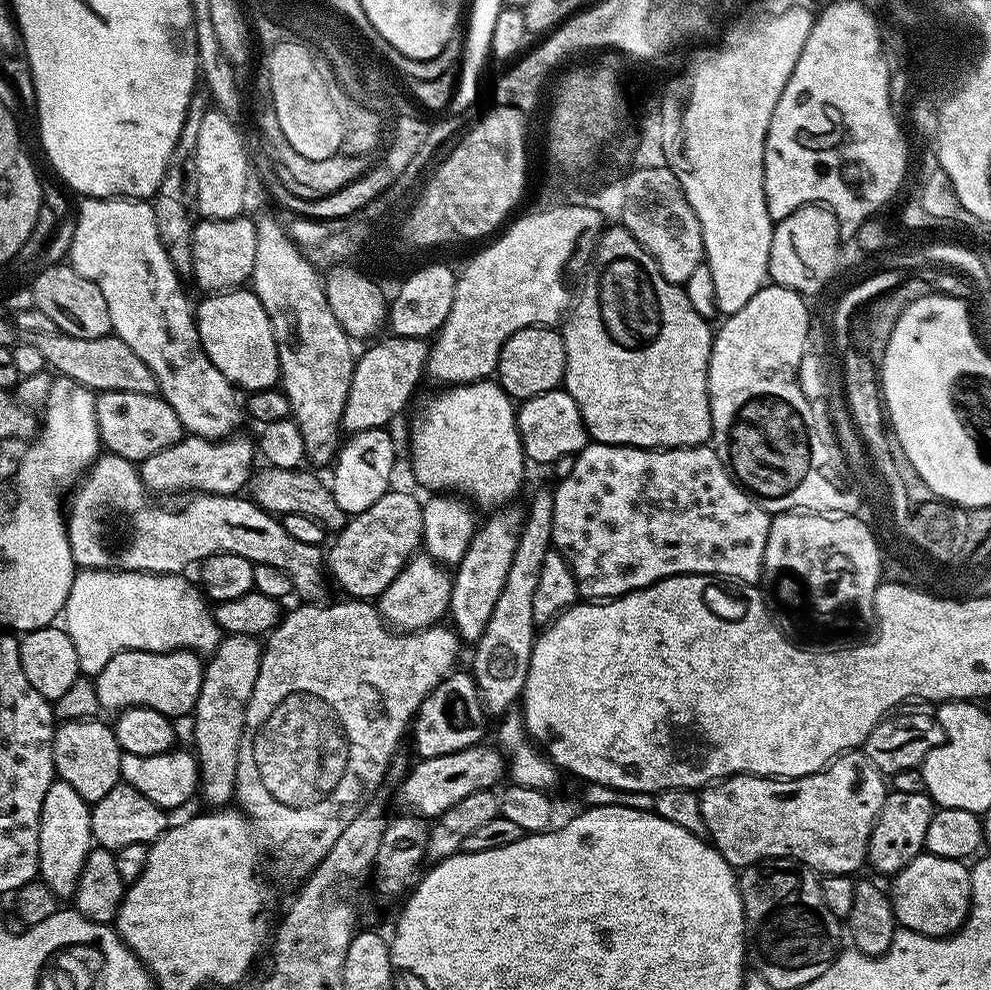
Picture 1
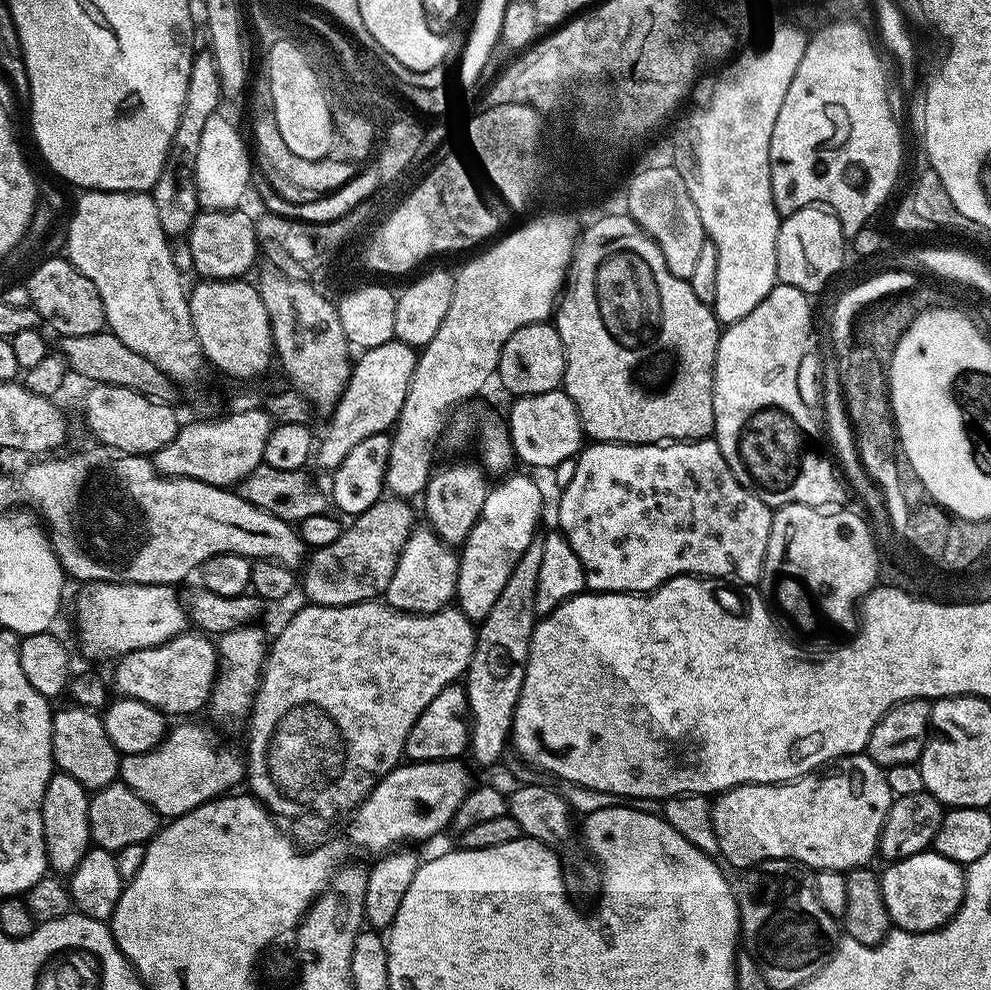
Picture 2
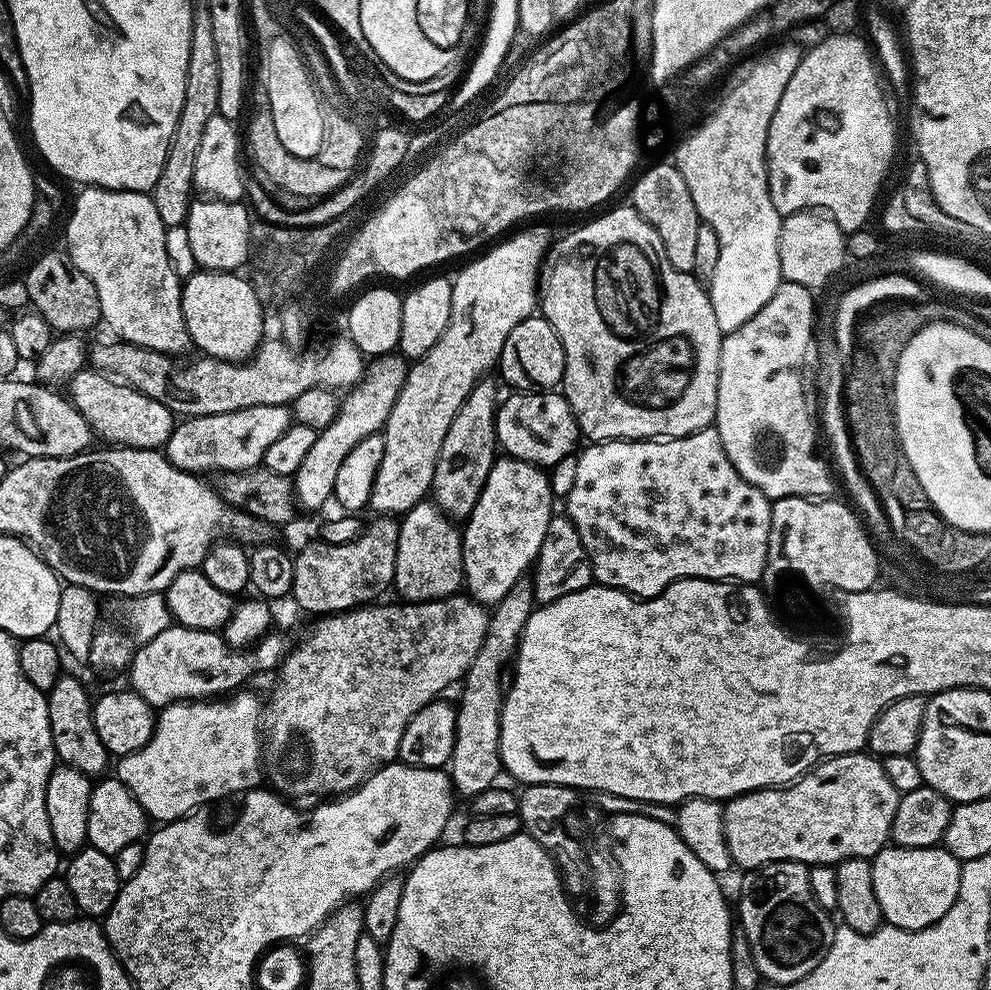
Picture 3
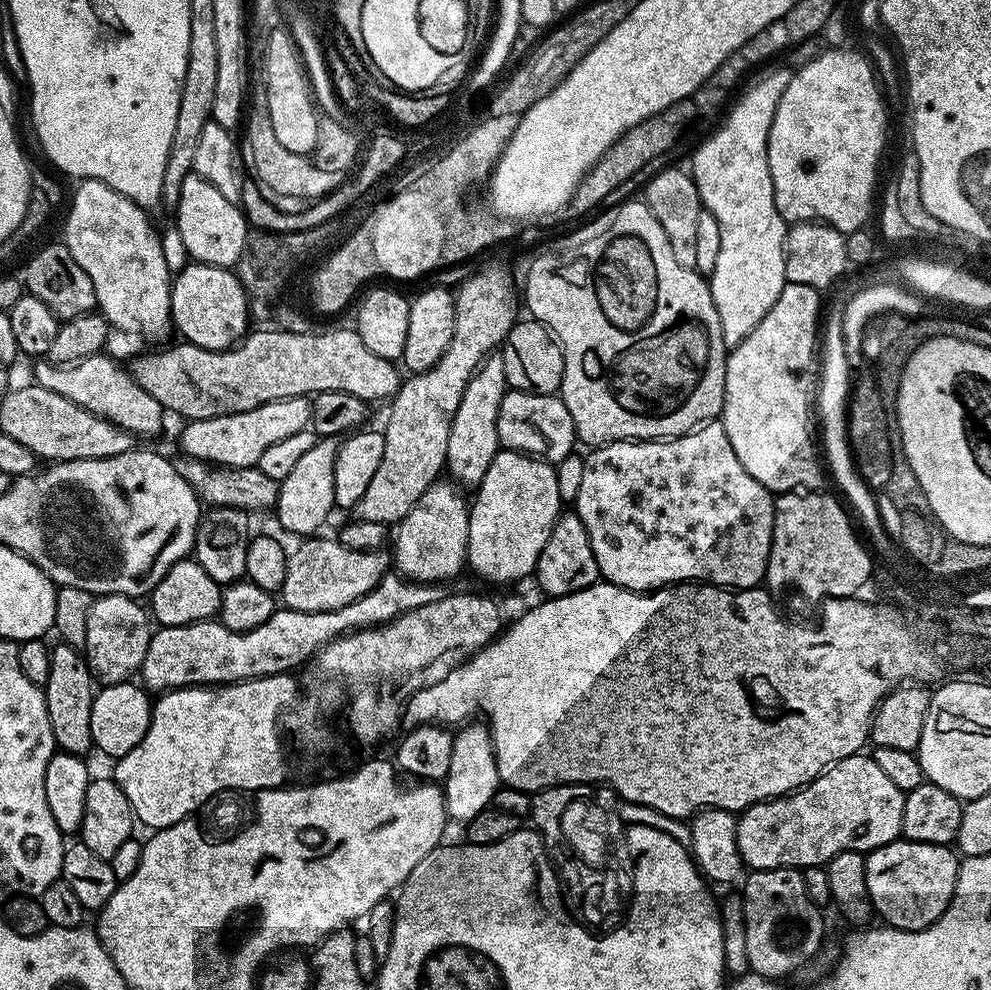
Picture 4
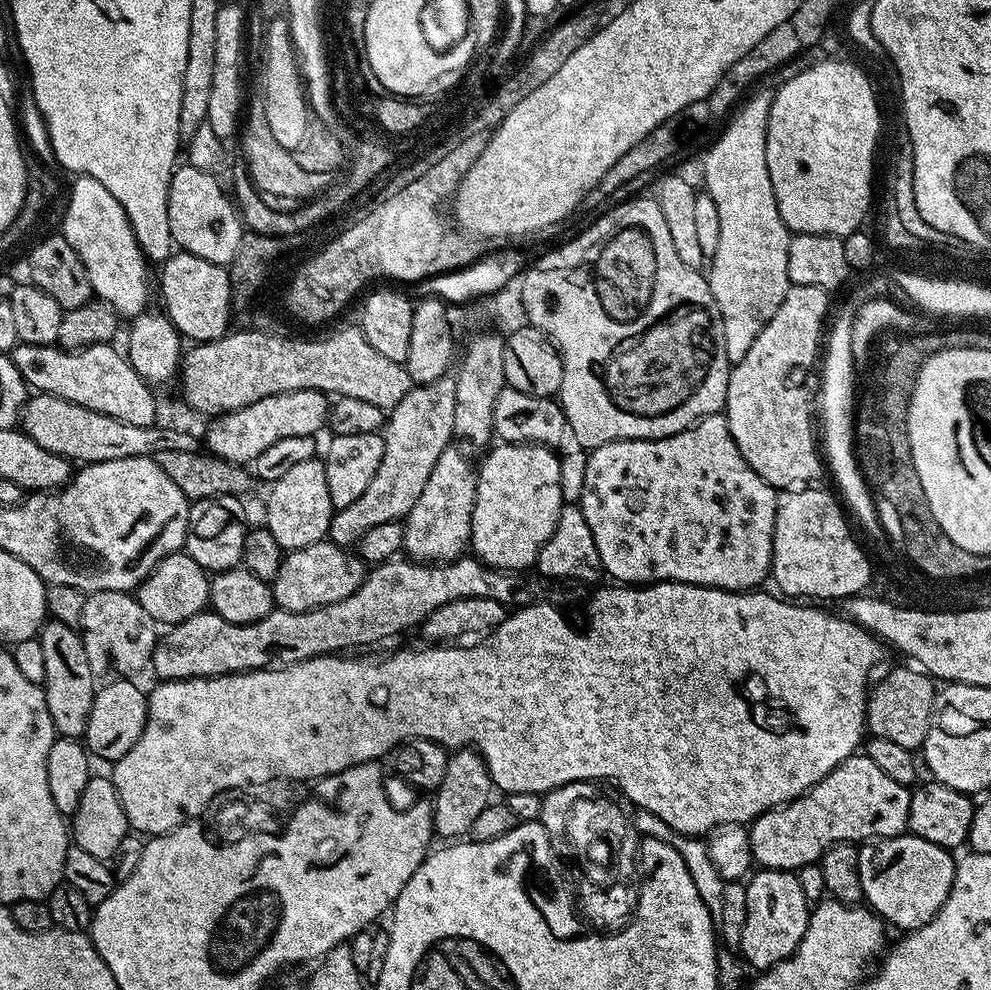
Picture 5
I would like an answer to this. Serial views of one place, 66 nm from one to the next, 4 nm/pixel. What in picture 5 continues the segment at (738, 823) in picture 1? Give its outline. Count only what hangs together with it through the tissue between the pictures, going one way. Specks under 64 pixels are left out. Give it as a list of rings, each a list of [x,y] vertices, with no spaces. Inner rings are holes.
[[[850,755],[837,768],[830,770],[830,774],[826,774],[826,778],[822,778],[809,792],[797,800],[789,800],[787,804],[763,812],[752,821],[748,828],[748,837],[753,861],[761,869],[799,870],[807,864],[817,863],[824,851],[835,844],[856,844],[905,835],[908,832],[911,797],[909,785],[894,782],[894,778],[890,778],[878,766],[874,766],[874,762],[870,762],[868,756]]]

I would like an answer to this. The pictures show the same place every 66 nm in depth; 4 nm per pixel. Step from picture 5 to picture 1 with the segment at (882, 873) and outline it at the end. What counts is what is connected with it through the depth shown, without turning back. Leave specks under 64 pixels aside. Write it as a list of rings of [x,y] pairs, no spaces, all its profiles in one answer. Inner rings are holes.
[[[921,854],[896,873],[891,884],[892,909],[901,929],[943,938],[957,932],[968,919],[968,909],[972,907],[972,873],[965,861]]]

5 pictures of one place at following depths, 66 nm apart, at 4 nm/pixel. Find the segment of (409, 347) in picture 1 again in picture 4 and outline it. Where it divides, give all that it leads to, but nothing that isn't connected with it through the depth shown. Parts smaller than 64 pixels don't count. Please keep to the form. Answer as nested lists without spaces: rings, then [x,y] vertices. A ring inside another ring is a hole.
[[[332,438],[317,439],[315,446],[305,454],[298,463],[286,474],[284,480],[279,481],[280,493],[276,499],[274,515],[280,519],[280,524],[288,532],[300,536],[296,538],[308,538],[316,532],[328,520],[328,515],[334,512],[336,508],[336,499],[334,498],[334,458],[336,457],[337,441]]]

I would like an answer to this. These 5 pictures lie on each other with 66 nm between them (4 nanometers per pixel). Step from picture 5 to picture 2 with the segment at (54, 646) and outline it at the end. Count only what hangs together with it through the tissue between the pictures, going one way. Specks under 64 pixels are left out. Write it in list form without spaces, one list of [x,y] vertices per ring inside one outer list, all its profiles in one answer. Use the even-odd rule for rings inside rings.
[[[65,703],[65,708],[57,707],[52,714],[52,762],[59,771],[70,774],[77,782],[89,790],[105,788],[117,783],[120,775],[121,752],[110,742],[106,734],[103,715],[80,704]]]

